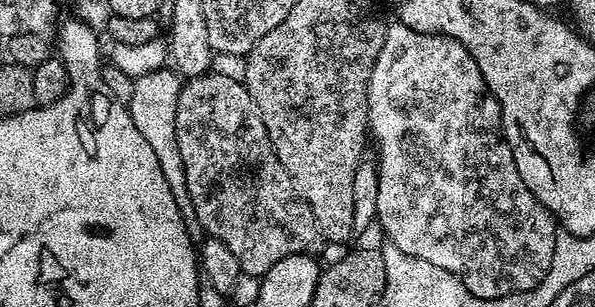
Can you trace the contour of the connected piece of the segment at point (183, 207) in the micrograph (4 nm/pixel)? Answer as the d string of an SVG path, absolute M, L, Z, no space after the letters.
M163 67L151 73L133 78L130 89L128 108L132 123L136 123L136 131L148 139L156 159L160 162L160 171L164 171L164 179L168 179L168 187L172 187L172 199L176 199L176 207L184 219L184 227L191 235L202 233L200 223L196 219L196 211L192 207L192 199L188 195L188 183L184 179L184 163L180 163L180 147L176 147L176 99L180 99L183 78L173 68Z

